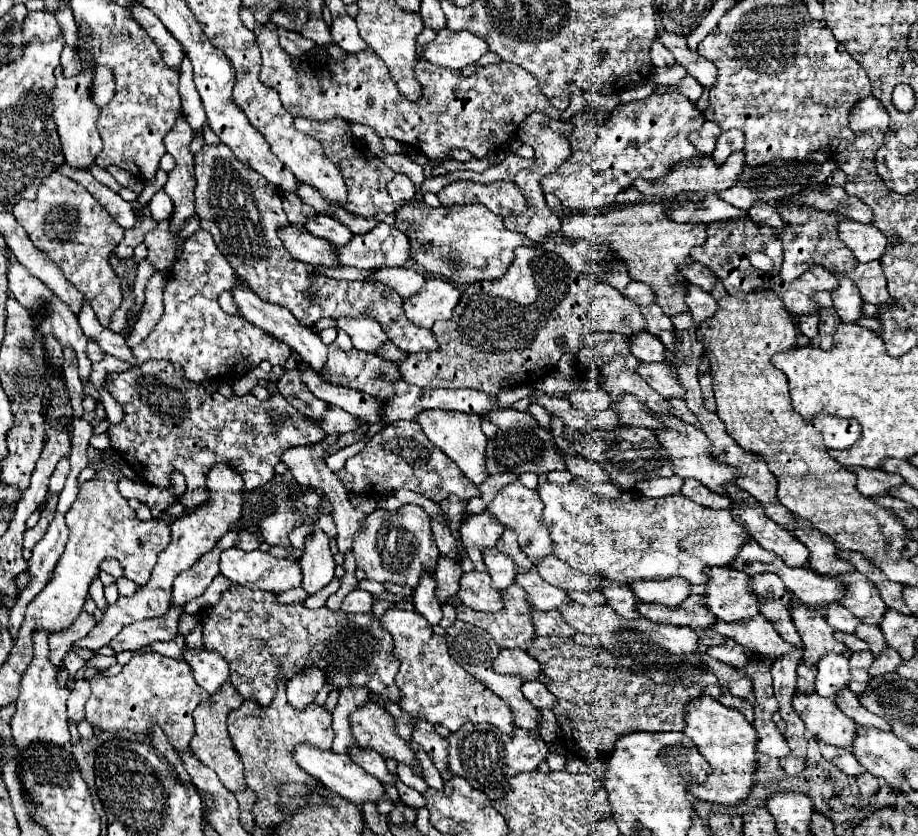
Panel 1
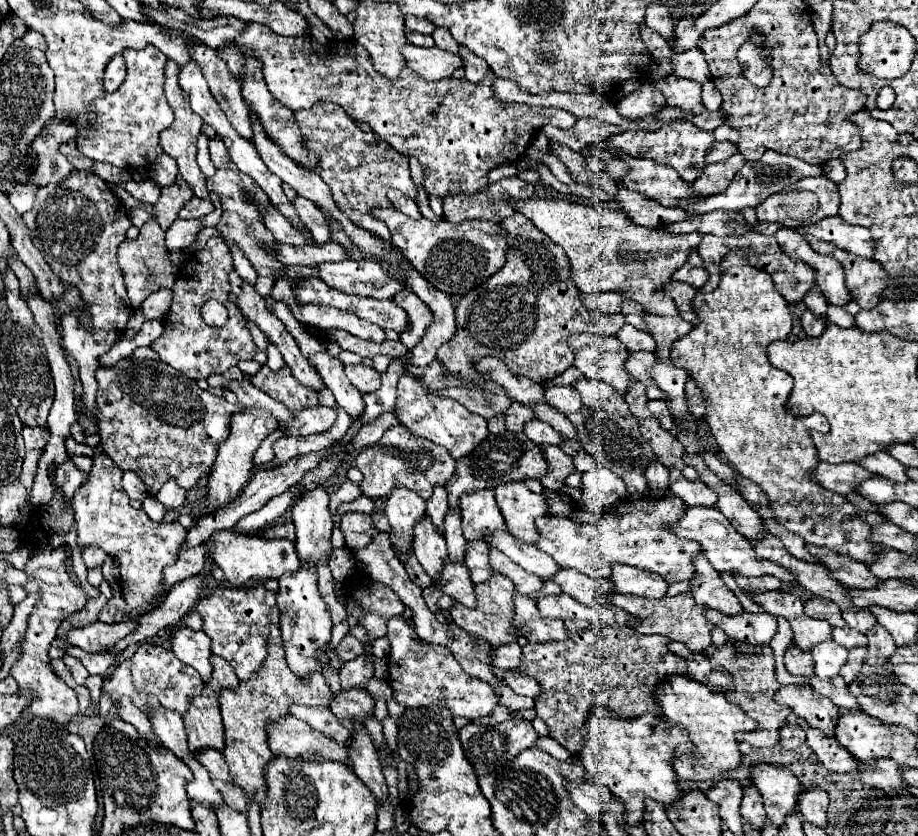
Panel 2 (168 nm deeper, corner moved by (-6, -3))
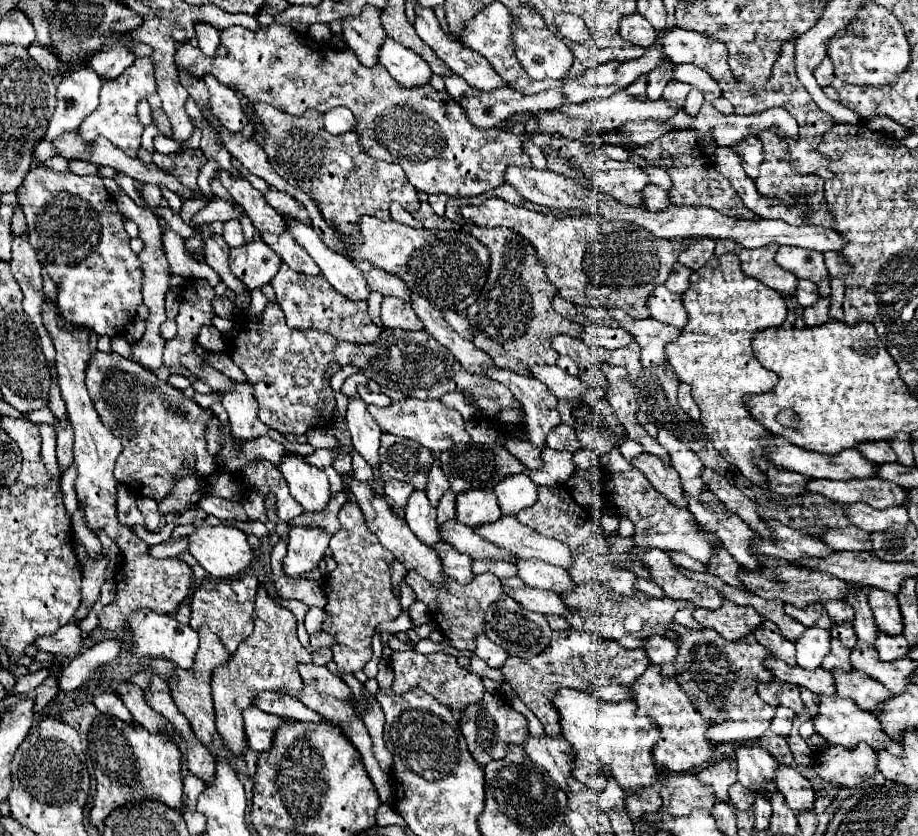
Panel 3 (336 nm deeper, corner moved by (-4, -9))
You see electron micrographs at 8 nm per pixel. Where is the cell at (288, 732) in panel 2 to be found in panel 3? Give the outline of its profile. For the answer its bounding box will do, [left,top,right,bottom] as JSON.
[243,706,283,752]

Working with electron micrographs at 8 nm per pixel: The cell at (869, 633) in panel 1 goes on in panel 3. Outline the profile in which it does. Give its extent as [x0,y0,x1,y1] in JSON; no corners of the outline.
[823,600,853,624]

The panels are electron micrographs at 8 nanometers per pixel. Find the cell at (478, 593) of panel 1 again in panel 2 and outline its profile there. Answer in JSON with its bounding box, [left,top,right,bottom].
[439,560,477,608]

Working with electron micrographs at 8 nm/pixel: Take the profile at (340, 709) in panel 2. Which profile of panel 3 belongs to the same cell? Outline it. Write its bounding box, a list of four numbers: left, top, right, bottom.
[299,662,351,700]

